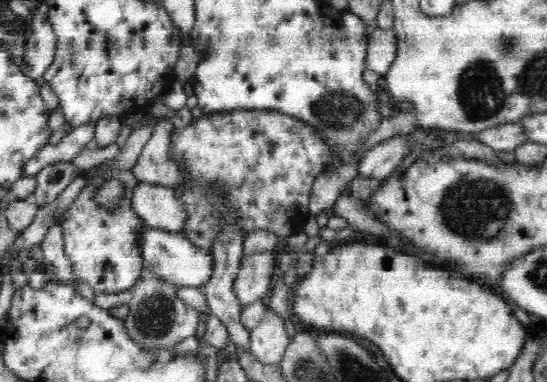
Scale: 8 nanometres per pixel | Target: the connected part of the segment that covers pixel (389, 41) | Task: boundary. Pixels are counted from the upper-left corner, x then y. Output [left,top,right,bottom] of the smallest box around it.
[366,27,396,77]

